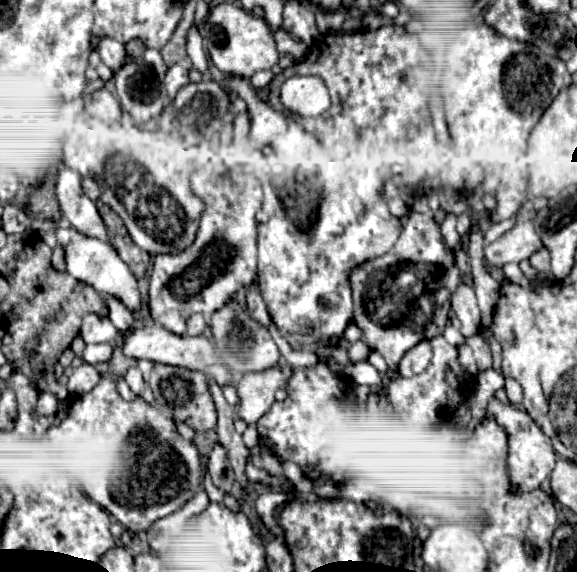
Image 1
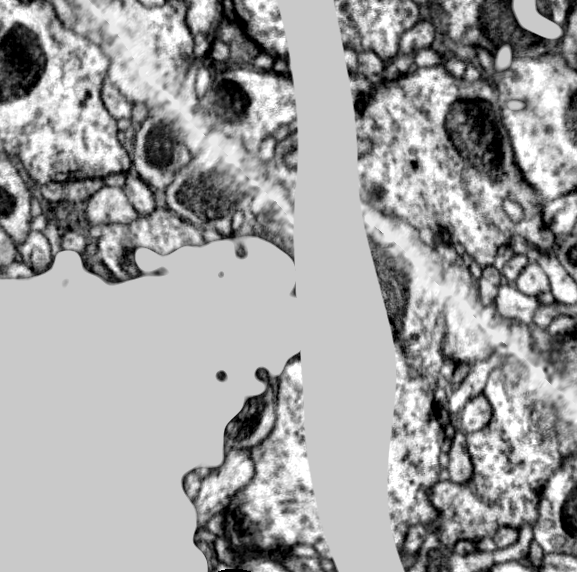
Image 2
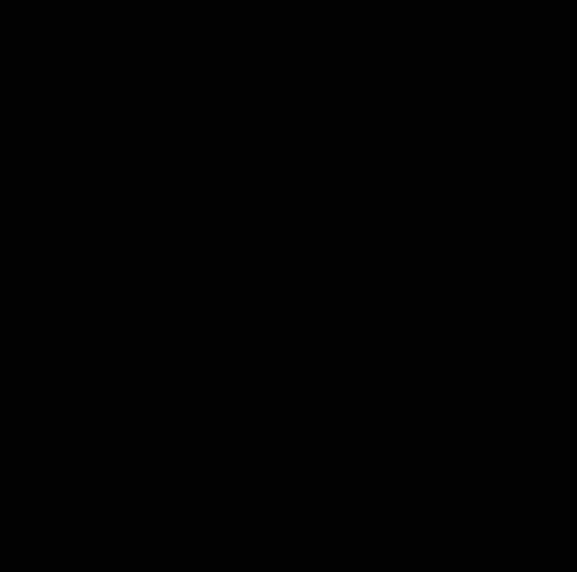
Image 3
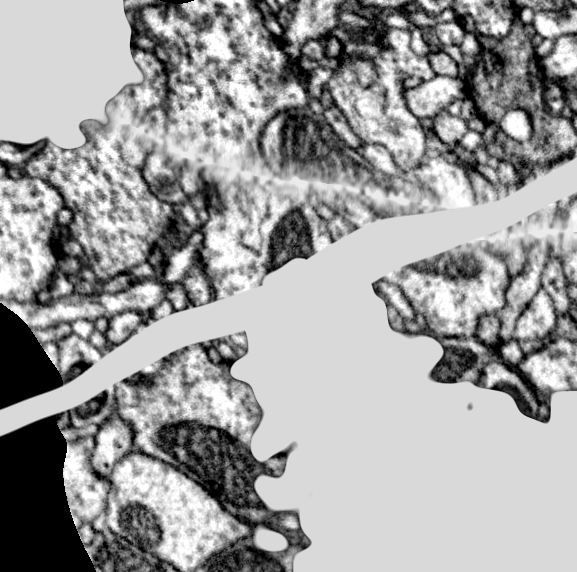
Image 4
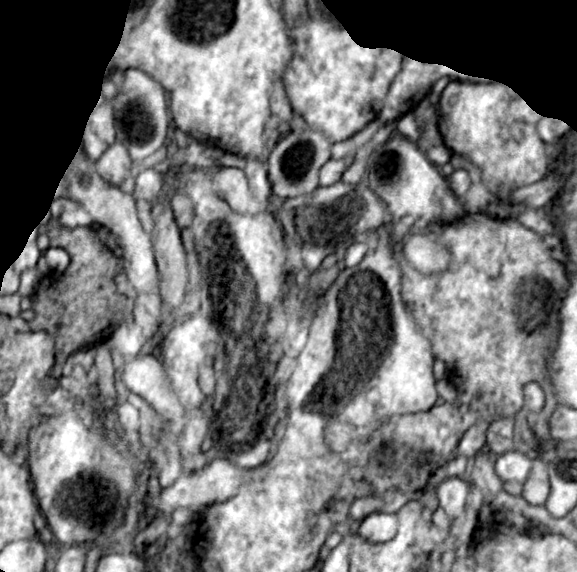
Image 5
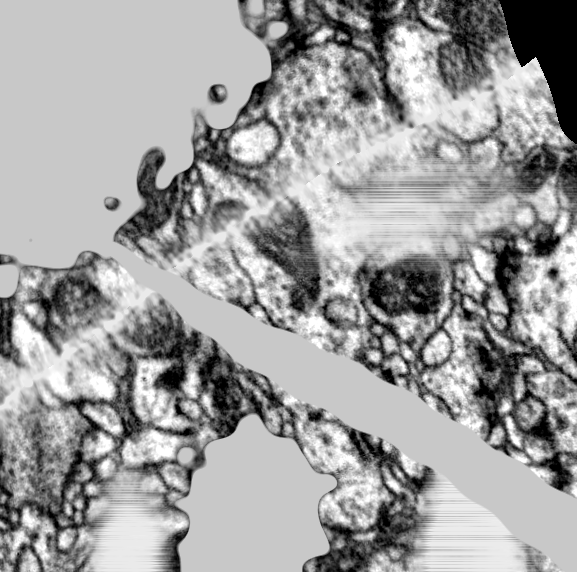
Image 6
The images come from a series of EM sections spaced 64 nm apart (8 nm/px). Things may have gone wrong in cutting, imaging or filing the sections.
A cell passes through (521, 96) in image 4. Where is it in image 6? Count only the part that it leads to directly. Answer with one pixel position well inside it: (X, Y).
(39, 452)

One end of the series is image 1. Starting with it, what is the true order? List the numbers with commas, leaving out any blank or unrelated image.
1, 6, 5, 2, 4

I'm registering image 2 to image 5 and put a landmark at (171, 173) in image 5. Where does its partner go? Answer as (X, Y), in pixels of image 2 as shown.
(50, 226)

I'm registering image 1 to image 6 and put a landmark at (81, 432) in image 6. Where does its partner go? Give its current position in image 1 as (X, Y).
(89, 308)

